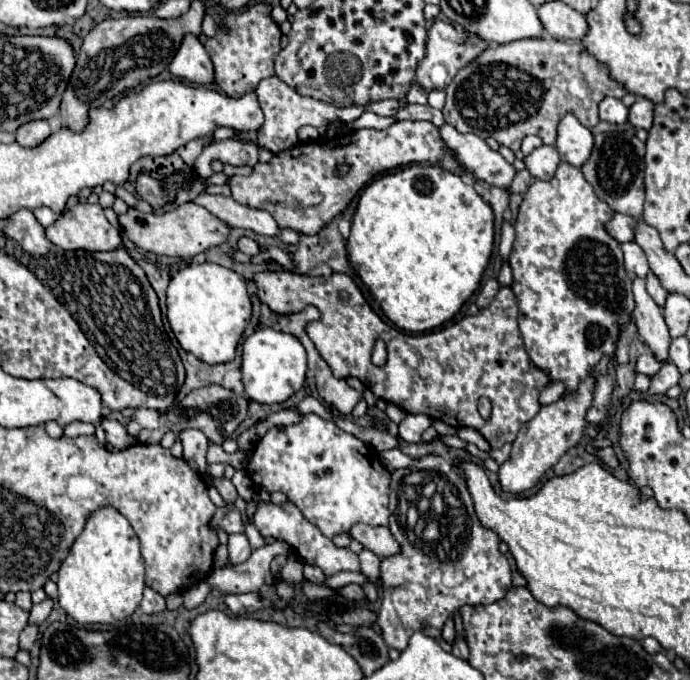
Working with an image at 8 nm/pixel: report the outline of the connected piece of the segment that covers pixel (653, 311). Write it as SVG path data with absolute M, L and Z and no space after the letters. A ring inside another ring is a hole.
M643 278L633 280L633 294L635 294L635 302L637 302L637 308L635 308L633 316L635 316L637 330L639 330L639 338L651 350L655 360L665 364L665 362L669 362L671 336L669 336L667 324L663 320L661 308L647 294Z

